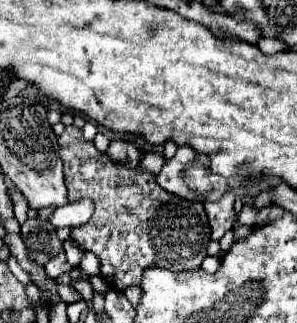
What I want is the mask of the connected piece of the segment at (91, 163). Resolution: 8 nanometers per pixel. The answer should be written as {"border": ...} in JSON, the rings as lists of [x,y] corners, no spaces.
{"border":[[[74,125],[64,129],[58,145],[64,161],[68,201],[74,203],[90,197],[96,205],[92,219],[86,225],[74,227],[70,237],[100,259],[100,275],[110,287],[124,291],[130,285],[140,285],[142,273],[148,267],[170,271],[200,267],[210,243],[210,227],[202,203],[190,203],[164,191],[148,171],[112,163],[94,143],[84,141],[82,131]]]}

